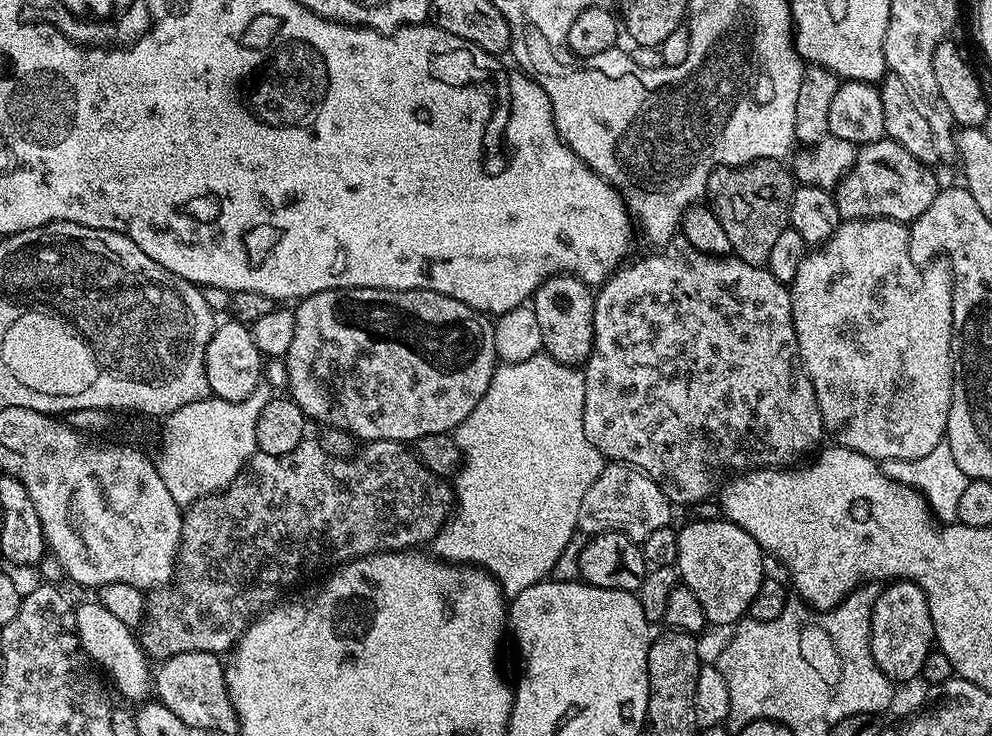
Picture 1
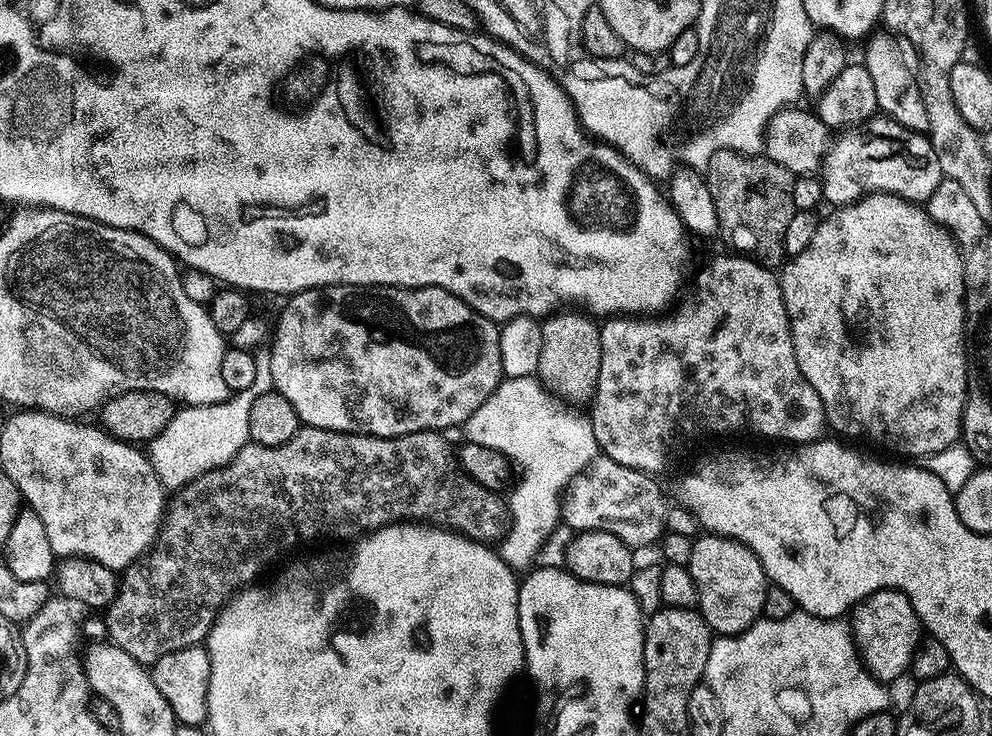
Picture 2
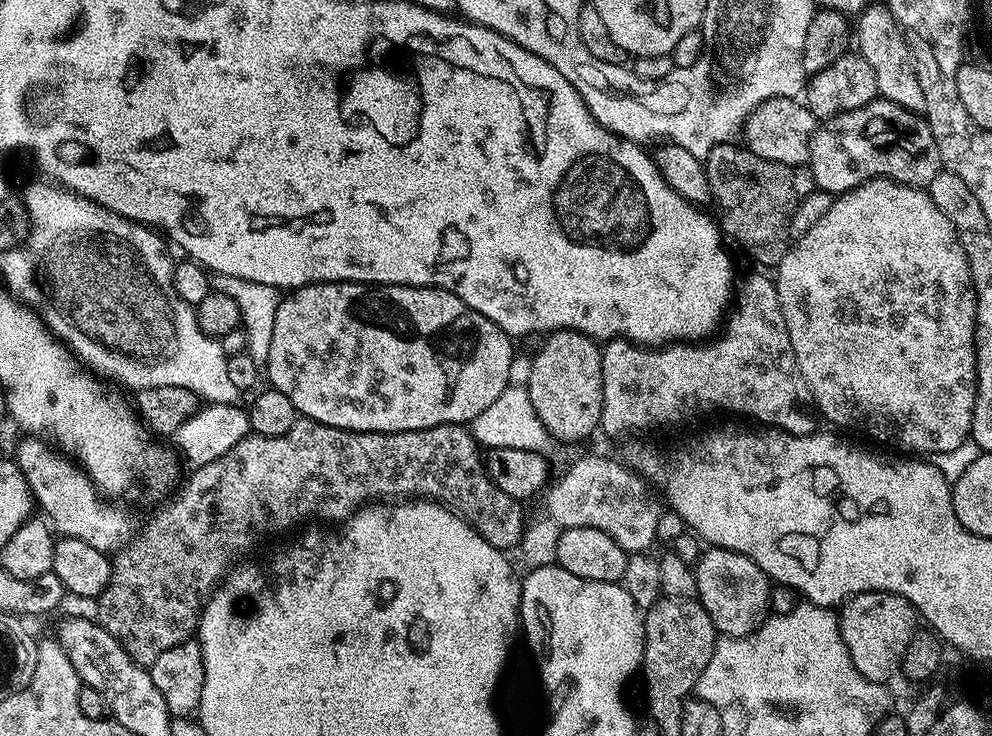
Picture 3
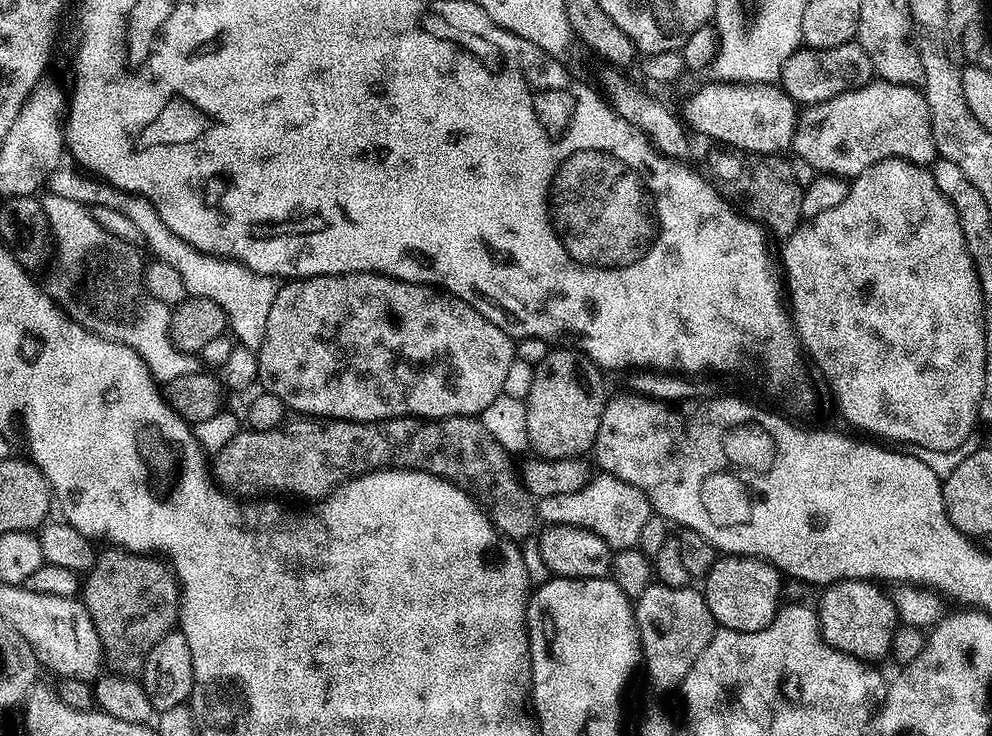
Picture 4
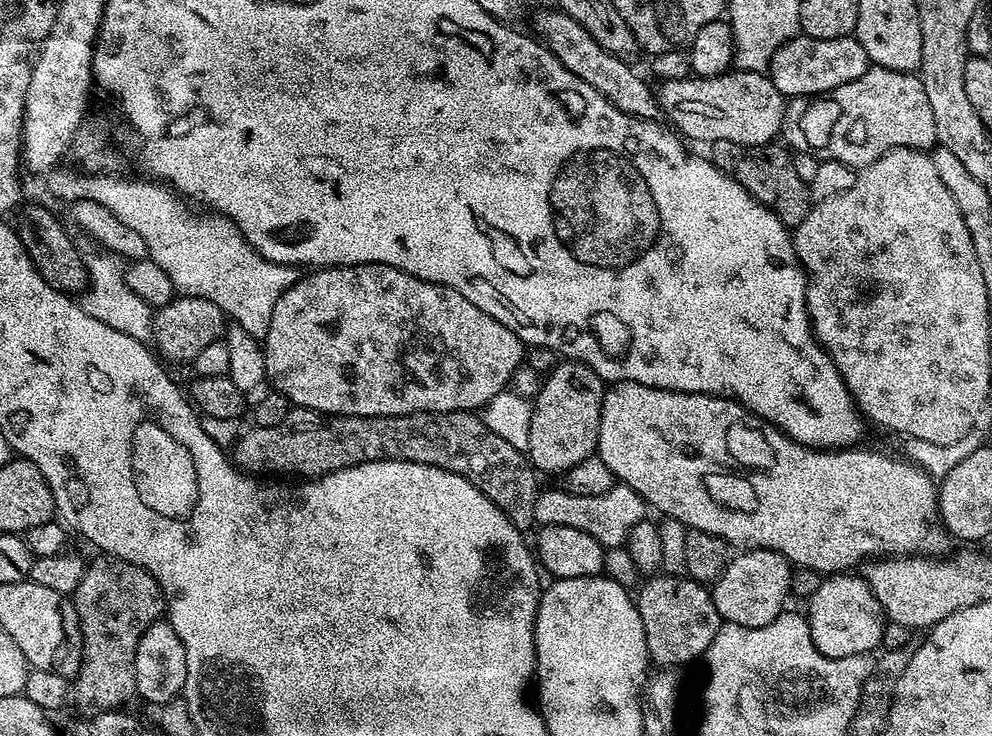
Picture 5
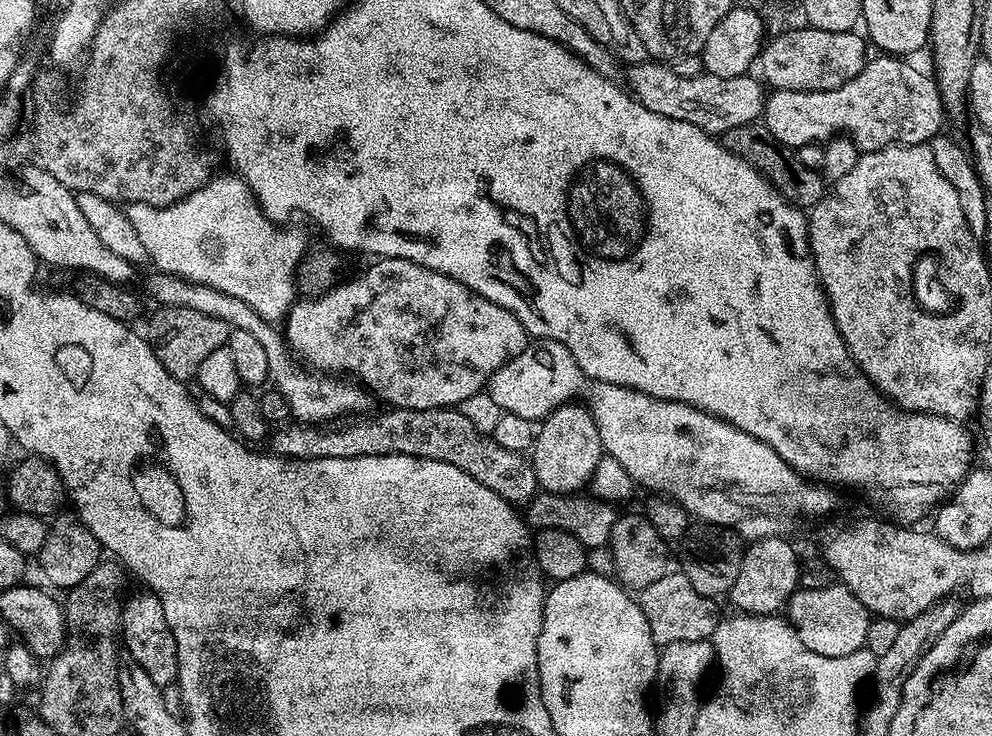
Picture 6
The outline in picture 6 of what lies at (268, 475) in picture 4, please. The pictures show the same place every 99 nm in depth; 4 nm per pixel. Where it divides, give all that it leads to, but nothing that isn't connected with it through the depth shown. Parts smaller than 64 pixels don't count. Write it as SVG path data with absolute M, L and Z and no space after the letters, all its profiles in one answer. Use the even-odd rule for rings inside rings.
M455 407L427 408L426 410L392 408L384 411L388 412L380 412L377 416L364 414L359 418L349 419L347 422L337 423L335 426L309 426L299 422L285 423L271 433L271 451L277 456L290 456L298 460L326 458L327 456L330 458L354 458L355 456L417 456L418 458L430 458L431 460L458 466L458 470L470 474L470 478L482 482L482 486L494 490L494 494L498 494L505 502L513 506L527 505L528 501L536 495L538 485L531 463L521 453L506 450L506 446L498 446L498 442L493 440L491 435L477 432L470 421Z

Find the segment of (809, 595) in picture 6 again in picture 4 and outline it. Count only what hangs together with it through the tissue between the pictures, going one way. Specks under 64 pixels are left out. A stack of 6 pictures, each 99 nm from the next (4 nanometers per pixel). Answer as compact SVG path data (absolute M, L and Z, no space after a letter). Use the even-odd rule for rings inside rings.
M840 580L836 584L827 585L820 596L818 603L818 615L820 618L820 629L824 634L824 640L832 648L840 652L850 654L854 658L865 662L880 660L889 655L892 650L896 629L898 627L898 604L883 592L881 585L866 580Z

